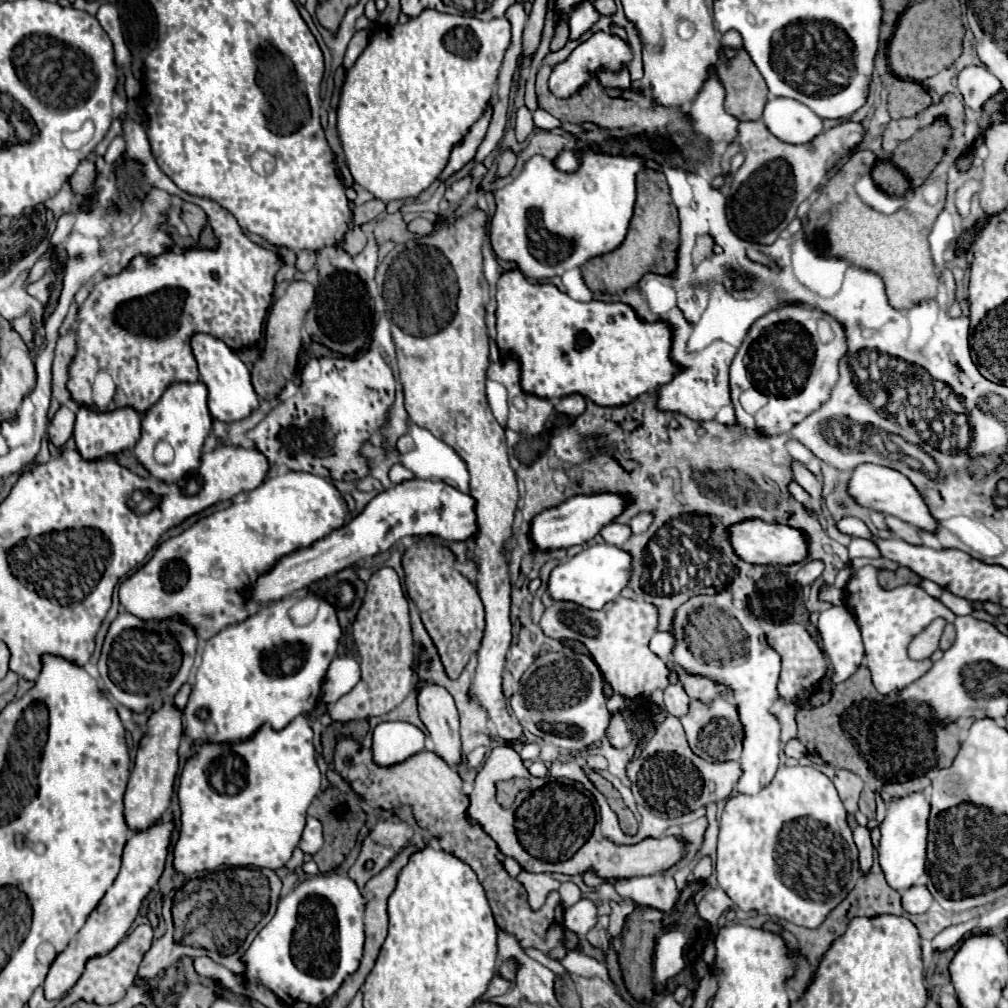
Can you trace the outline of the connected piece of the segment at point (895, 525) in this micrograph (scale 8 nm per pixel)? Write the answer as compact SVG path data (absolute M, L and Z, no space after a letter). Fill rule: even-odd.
M884 515L884 521L886 521L886 527L888 527L896 537L900 537L900 539L912 543L912 545L922 545L920 531L918 531L916 527L908 525L908 523L904 523L904 521L892 517L892 515Z

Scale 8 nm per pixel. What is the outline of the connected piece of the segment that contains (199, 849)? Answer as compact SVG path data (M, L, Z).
M304 715L296 717L286 729L282 731L274 731L268 725L264 725L250 741L244 743L206 743L196 747L196 755L192 759L186 761L182 775L180 775L180 791L178 791L178 799L180 799L180 809L182 809L182 829L180 829L180 837L178 843L174 847L174 869L178 873L185 876L201 872L213 871L222 868L224 865L228 867L266 867L266 869L280 869L286 865L286 861L292 857L294 847L300 841L300 835L304 831L306 825L306 809L312 803L312 799L318 795L320 791L320 769L316 763L316 751L314 751L314 731L308 723L308 719Z

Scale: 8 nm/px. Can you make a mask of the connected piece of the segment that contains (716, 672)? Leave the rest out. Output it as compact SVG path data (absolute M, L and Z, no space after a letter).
M730 591L718 595L696 595L678 607L672 623L674 635L674 665L690 671L690 675L706 675L714 683L722 683L734 699L740 723L744 727L744 747L740 757L742 775L738 779L738 793L754 795L762 791L778 769L778 755L782 749L780 723L770 711L778 703L780 655L766 643L764 627L746 611L734 607Z

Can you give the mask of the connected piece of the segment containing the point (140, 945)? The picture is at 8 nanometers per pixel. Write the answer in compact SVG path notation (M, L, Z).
M138 925L132 933L128 933L126 939L122 939L108 955L102 957L94 957L86 963L86 969L82 973L82 977L78 979L78 983L72 987L72 991L62 999L62 1003L74 1003L78 999L84 999L88 1003L98 1003L98 1005L110 1005L116 1003L124 997L124 993L128 991L130 985L134 985L136 981L136 973L138 973L138 965L144 957L144 953L150 949L152 945L152 933L144 933L144 925Z

